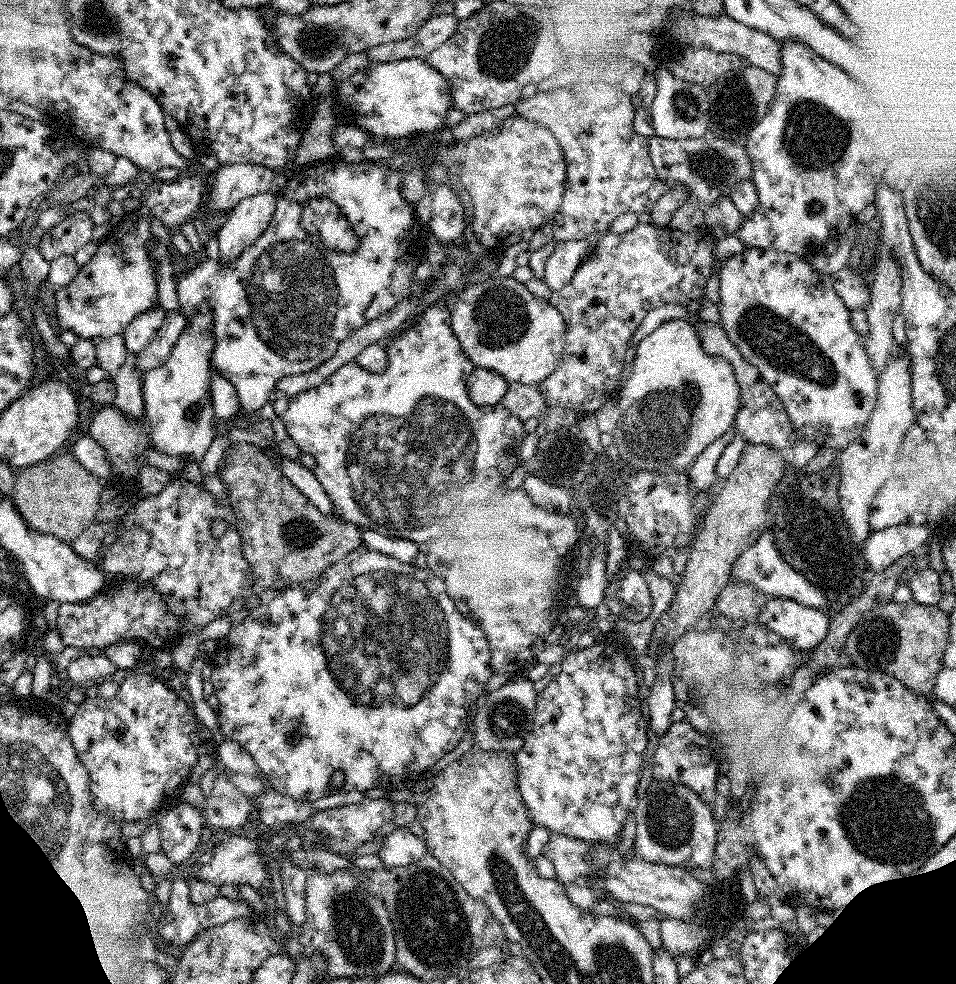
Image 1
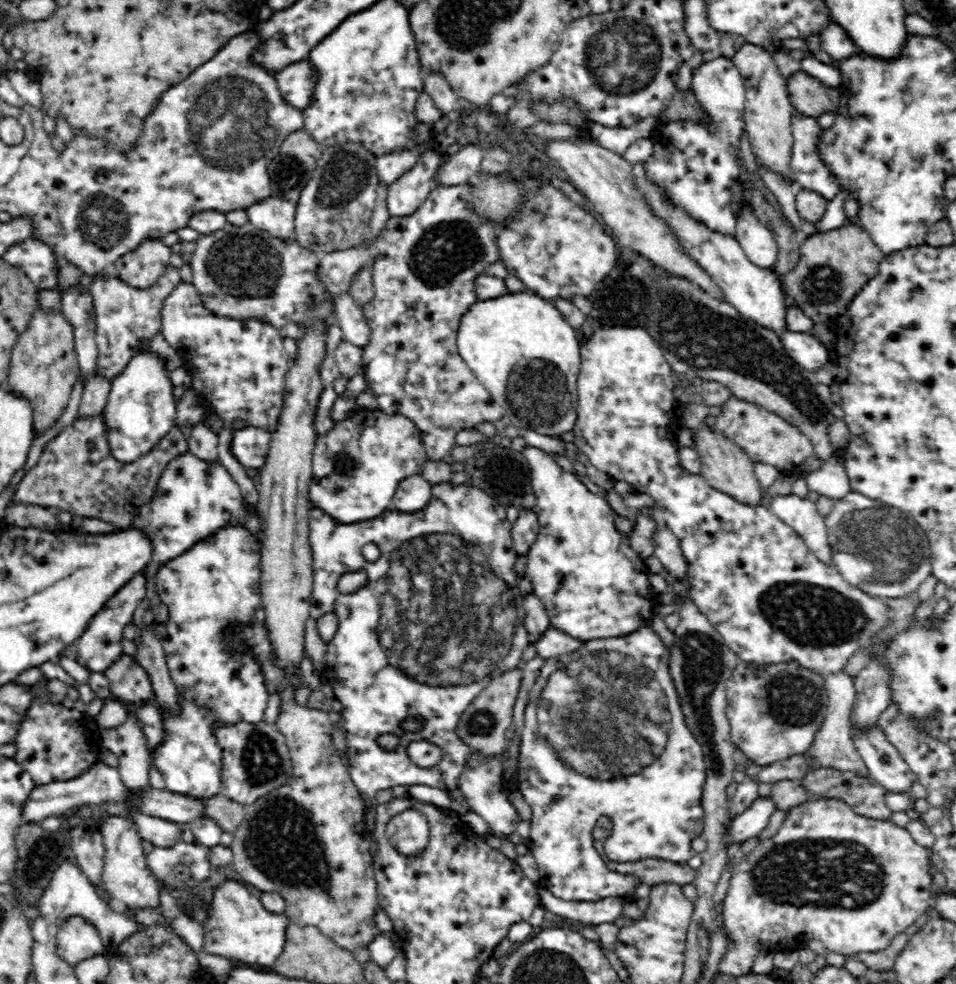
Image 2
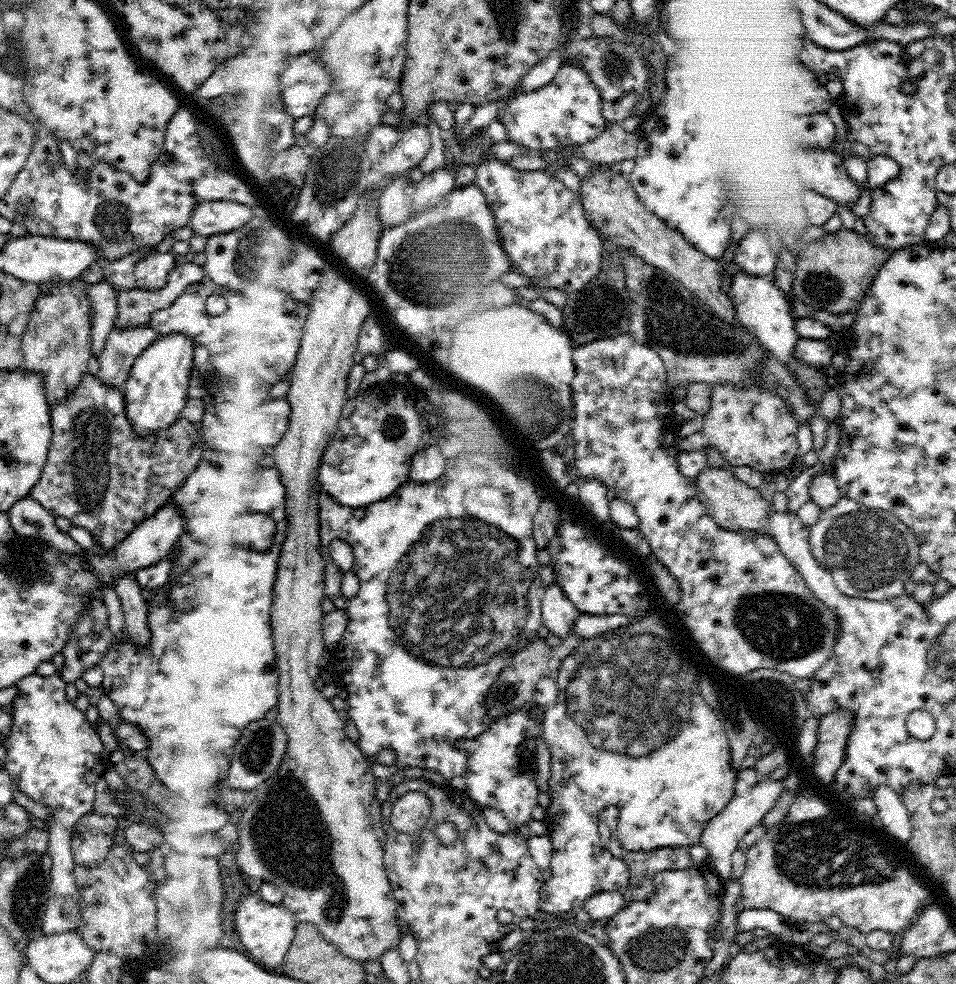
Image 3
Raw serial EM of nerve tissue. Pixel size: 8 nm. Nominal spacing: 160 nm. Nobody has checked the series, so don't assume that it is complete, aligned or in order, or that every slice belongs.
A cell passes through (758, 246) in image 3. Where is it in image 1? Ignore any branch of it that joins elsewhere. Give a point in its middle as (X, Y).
(883, 548)

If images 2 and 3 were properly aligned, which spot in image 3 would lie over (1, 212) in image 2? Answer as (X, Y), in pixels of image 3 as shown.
(9, 212)

